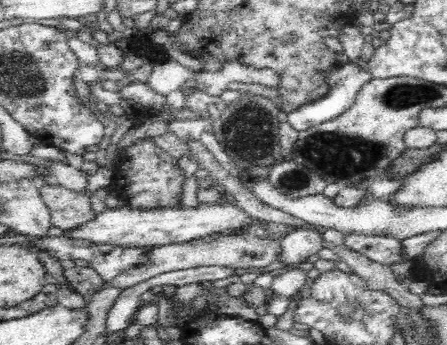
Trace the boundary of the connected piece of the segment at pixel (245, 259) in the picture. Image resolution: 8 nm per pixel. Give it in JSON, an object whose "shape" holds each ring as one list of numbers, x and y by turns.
{"shape":[[226,236,218,239,215,238,216,237,198,238,196,243,182,242,182,245,168,244,157,246,156,249,152,251,152,261,150,261,146,267,128,271,128,273,117,275,112,279,102,280,97,286,90,288,89,292,85,293,85,296,89,299,92,295,96,295,96,293,100,293,100,291,104,291,104,289,119,289,122,291,153,275,190,268,193,267,194,264,200,264,200,267,202,267,202,265,221,265,236,269,250,269,250,267,254,267,254,269,264,269,264,267,270,267,270,265,274,265,274,263,280,263,280,261,284,262,284,256,282,256,283,247,280,241,264,241,263,239,254,238,226,238]]}

